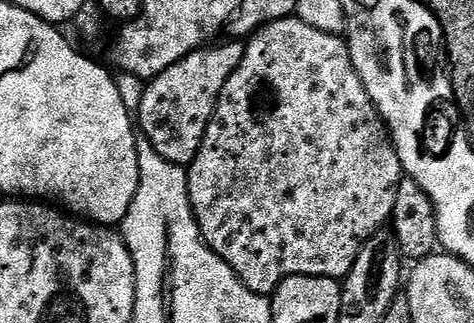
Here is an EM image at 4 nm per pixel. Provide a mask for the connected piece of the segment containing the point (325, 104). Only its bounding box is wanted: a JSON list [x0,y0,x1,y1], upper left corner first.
[187,17,403,297]

